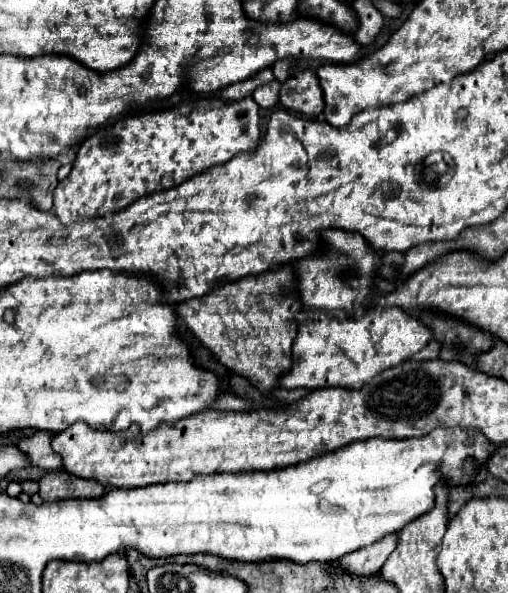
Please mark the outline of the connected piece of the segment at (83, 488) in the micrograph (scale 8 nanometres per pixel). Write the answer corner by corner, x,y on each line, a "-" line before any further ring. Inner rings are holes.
49,472
39,480
39,496
45,502
59,502
59,500
69,500
69,498
101,498
103,496
103,486
77,478
69,472

